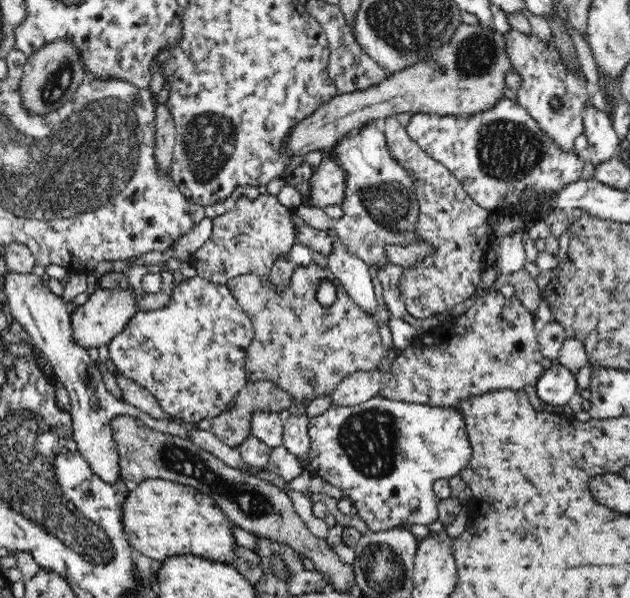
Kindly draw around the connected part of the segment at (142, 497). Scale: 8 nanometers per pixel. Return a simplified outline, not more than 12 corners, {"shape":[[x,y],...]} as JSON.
{"shape":[[145,479],[124,500],[127,541],[237,563],[234,523],[214,499]]}

